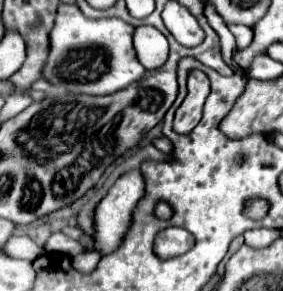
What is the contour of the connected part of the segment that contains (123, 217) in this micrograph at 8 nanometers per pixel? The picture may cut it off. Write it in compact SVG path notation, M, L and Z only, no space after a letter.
M140 170L122 174L96 208L96 246L104 254L114 252L132 224L138 200L144 196L146 182Z

